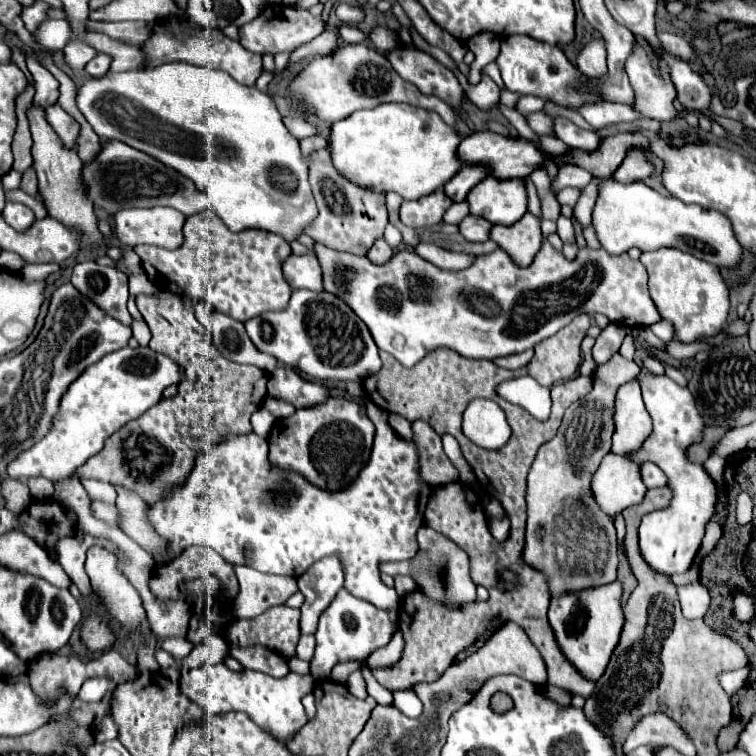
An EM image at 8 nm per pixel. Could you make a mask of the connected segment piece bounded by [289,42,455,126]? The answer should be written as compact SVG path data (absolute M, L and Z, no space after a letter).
M341 44L327 56L317 56L309 66L305 66L289 84L293 100L305 104L311 114L325 122L341 120L355 110L375 108L387 102L407 102L411 106L437 112L443 122L453 126L453 110L435 96L425 96L417 86L405 82L387 62L383 54L377 52L373 44Z

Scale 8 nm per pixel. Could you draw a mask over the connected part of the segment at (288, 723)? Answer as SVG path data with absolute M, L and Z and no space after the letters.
M203 664L181 676L181 692L199 704L205 712L215 716L225 712L245 712L263 732L271 734L279 742L287 742L305 722L309 722L301 698L311 690L313 678L287 674L285 678L273 678L257 670L229 670L225 664Z

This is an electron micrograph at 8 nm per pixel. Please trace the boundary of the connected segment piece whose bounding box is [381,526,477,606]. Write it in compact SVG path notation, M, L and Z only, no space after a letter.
M421 526L417 532L417 540L419 540L419 552L415 558L407 560L407 562L393 562L393 564L381 564L381 572L383 574L413 574L419 582L419 586L425 590L425 594L429 594L431 598L441 596L443 602L451 604L455 600L457 606L476 600L475 582L471 580L469 574L469 556L463 552L463 548L457 548L457 544L435 532L429 526Z

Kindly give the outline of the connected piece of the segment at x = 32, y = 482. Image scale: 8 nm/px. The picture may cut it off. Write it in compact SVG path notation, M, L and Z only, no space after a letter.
M30 477L27 480L27 485L31 495L35 498L41 499L54 494L53 483L44 477Z

